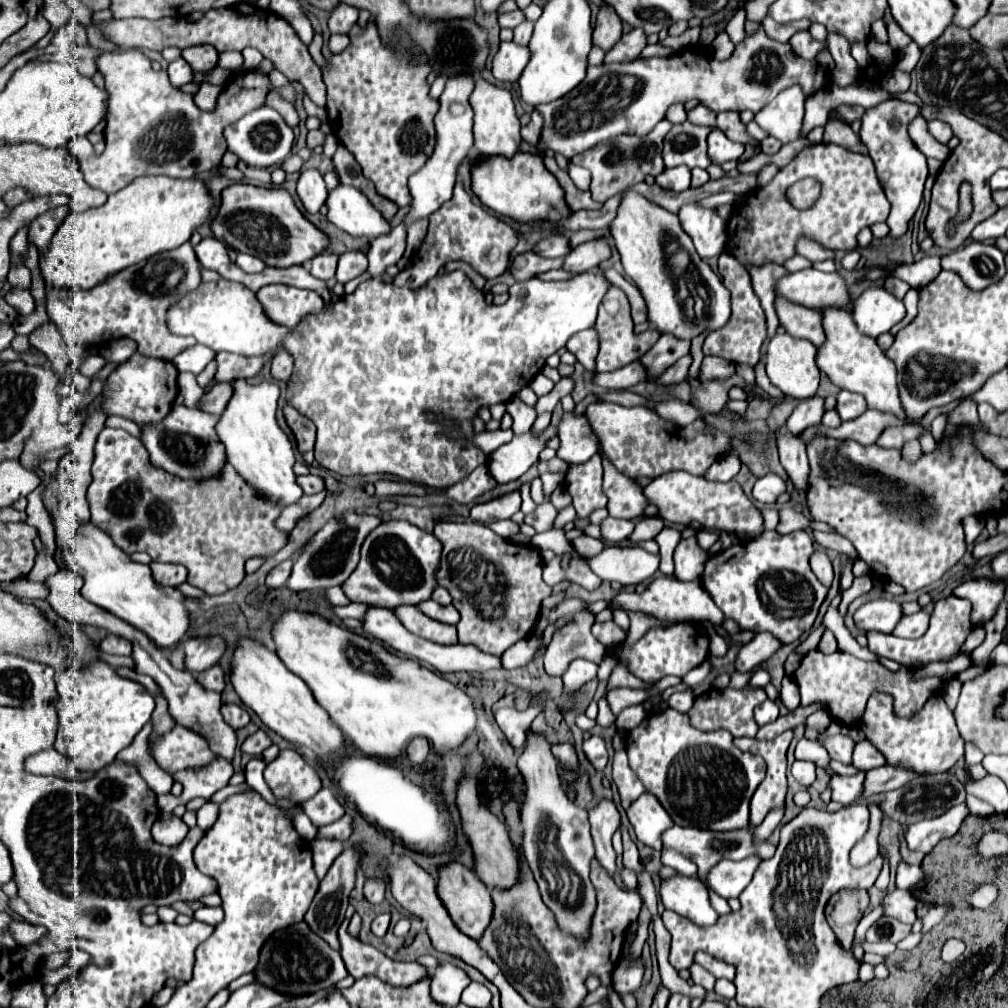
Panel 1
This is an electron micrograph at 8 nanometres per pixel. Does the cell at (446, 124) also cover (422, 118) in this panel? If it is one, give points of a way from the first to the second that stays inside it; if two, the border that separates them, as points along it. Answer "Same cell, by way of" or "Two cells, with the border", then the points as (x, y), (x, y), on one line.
Two cells, with the border (410, 197), (408, 179), (425, 167), (427, 160), (433, 155), (436, 148), (437, 133), (434, 119), (440, 108), (440, 102), (438, 101)

